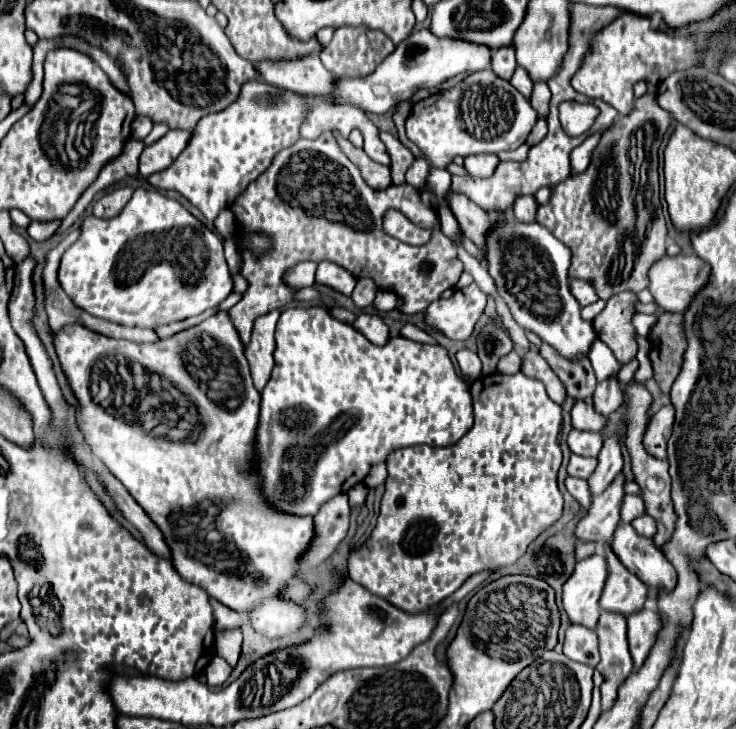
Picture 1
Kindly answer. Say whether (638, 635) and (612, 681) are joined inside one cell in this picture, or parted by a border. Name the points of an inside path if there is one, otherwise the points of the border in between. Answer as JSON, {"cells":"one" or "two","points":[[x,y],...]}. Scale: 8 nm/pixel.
{"cells":"two","points":[[628,617],[626,635],[628,638],[629,652],[631,653],[631,658],[633,659],[632,672]]}

